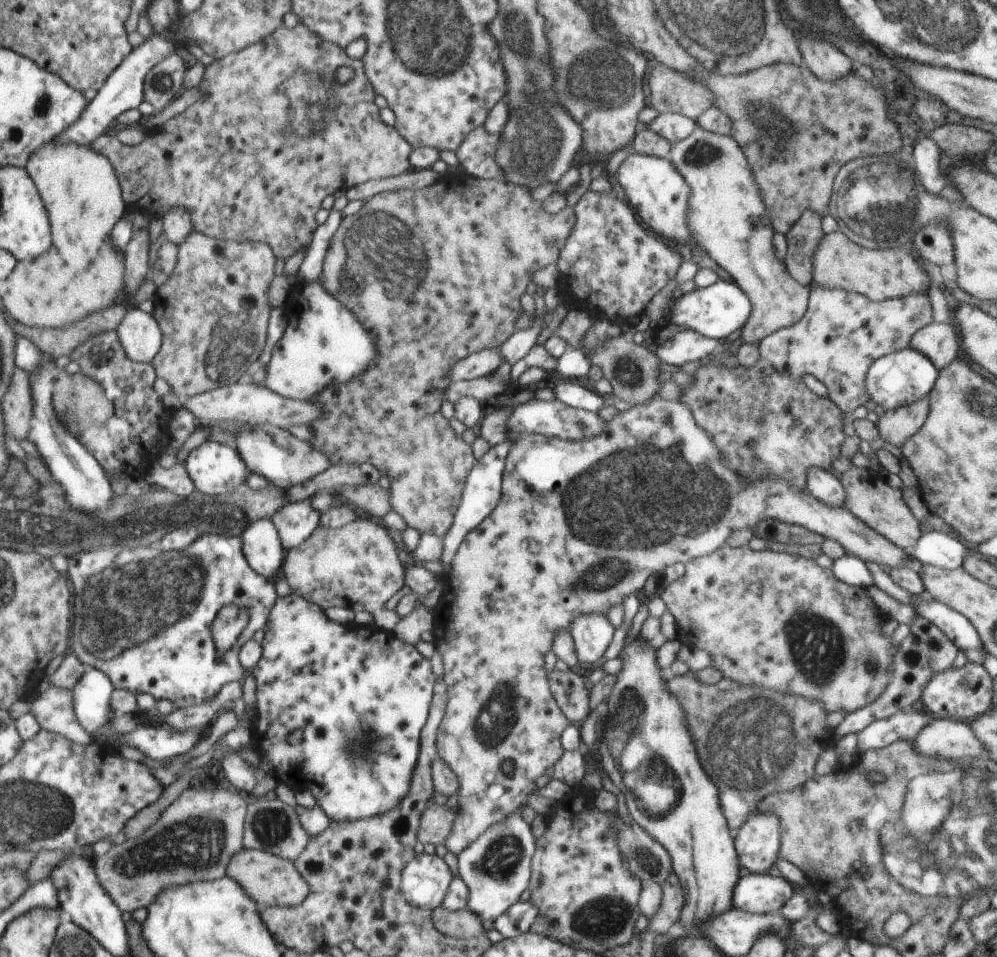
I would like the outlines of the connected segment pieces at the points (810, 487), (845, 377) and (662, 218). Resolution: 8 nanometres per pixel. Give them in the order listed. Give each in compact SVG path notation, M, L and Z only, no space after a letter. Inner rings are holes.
M809 468L805 487L808 494L815 497L815 500L818 500L821 504L827 504L831 508L843 507L845 490L833 474L829 474L821 468Z
M814 286L810 294L807 312L795 324L779 329L758 342L758 354L767 360L775 370L801 379L804 374L815 376L827 390L833 401L845 414L849 414L870 399L866 388L866 374L871 364L881 356L899 352L909 347L911 336L919 328L933 321L930 297L926 294L907 294L903 298L892 298L875 302L866 296L843 289L828 289Z
M629 152L617 167L615 178L629 204L639 213L639 220L643 220L651 232L657 232L675 244L697 245L687 228L687 200L691 190L667 158Z

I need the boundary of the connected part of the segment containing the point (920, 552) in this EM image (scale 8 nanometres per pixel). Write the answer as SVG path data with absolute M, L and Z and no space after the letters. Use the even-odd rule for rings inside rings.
M931 530L922 534L908 555L919 565L927 564L943 570L955 570L961 567L963 558L969 552L959 542L959 538Z

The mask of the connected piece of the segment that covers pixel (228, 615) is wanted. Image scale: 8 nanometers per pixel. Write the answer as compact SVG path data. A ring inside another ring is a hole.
M234 604L221 608L221 612L213 620L213 628L211 628L215 646L220 652L219 656L222 656L225 651L228 651L236 643L248 621L247 608L239 608Z

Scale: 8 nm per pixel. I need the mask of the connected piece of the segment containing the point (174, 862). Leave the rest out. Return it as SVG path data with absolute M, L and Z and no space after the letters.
M193 783L175 800L161 818L139 838L127 839L113 846L105 856L94 857L94 866L101 886L113 898L123 912L133 912L137 908L148 909L155 898L173 886L195 884L195 882L219 880L227 875L230 862L245 846L245 818L249 811L249 802L241 792L225 790L220 787L210 790Z

